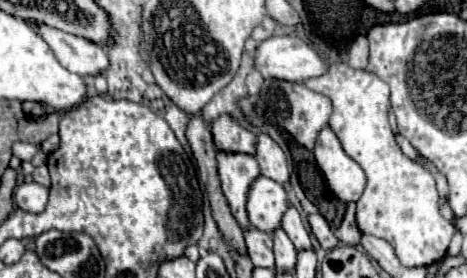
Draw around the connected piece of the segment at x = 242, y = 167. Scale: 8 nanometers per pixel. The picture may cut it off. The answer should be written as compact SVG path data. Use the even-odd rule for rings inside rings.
M216 151L218 161L218 177L222 183L224 197L230 205L232 215L236 221L246 229L248 217L246 217L246 193L250 189L250 181L260 175L258 163L254 161L254 155L248 153L228 153L228 151Z

